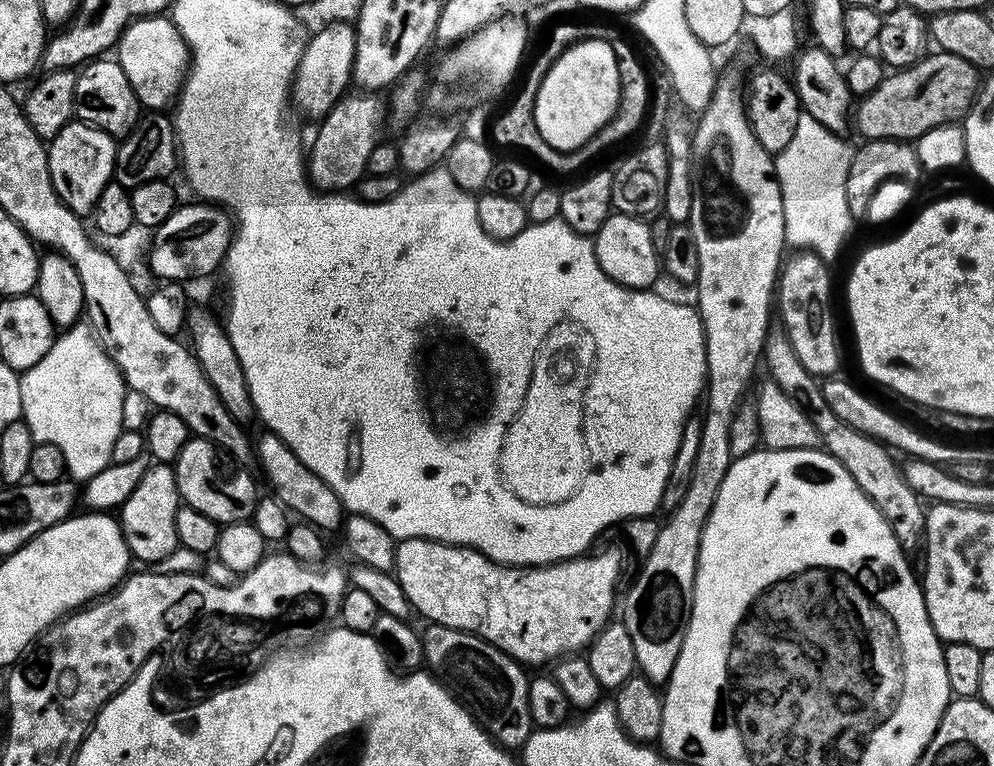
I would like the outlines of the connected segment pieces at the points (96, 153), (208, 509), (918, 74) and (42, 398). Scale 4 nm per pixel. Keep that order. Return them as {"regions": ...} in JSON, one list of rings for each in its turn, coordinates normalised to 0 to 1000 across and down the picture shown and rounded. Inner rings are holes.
{"regions":[[[[84,159],[67,162],[47,189],[48,221],[56,252],[77,282],[88,283],[96,272],[103,248],[108,240],[114,239],[118,192],[118,184],[108,172]]],[[[191,572],[187,582],[175,602],[175,615],[177,619],[177,638],[181,642],[181,651],[188,662],[199,666],[199,671],[207,671],[207,676],[217,680],[218,685],[240,684],[248,680],[258,663],[260,644],[258,644],[258,632],[254,628],[252,617],[245,612],[244,604],[238,603],[230,591],[226,590],[220,580],[214,574],[202,574],[200,572]]],[[[939,67],[931,72],[923,84],[906,89],[890,98],[889,106],[879,116],[874,125],[868,127],[859,141],[859,167],[869,176],[870,184],[875,183],[907,183],[921,184],[922,179],[932,175],[940,164],[948,164],[965,158],[978,140],[984,119],[984,90],[972,76],[964,76],[964,70]]],[[[80,418],[61,432],[46,465],[21,487],[19,513],[22,517],[21,542],[31,569],[37,578],[46,577],[60,585],[64,593],[65,612],[73,625],[87,629],[112,604],[115,577],[125,561],[123,551],[129,507],[117,475],[102,453],[91,423]]]]}

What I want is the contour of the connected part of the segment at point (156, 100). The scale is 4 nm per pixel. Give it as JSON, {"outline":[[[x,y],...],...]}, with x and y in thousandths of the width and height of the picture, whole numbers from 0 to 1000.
{"outline":[[[165,18],[134,26],[117,54],[115,76],[123,91],[127,91],[127,102],[131,102],[135,123],[149,144],[165,144],[169,134],[170,140],[178,129],[181,116],[185,114],[187,90],[191,82],[189,56]]]}

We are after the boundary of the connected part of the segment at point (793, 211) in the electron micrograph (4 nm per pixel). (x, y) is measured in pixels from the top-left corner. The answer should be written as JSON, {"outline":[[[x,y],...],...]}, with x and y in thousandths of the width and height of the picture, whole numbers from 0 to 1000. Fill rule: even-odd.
{"outline":[[[807,149],[803,154],[803,170],[799,170],[799,180],[795,180],[795,191],[779,204],[779,228],[785,238],[792,317],[802,319],[802,325],[820,329],[826,337],[834,337],[844,326],[859,291],[851,258],[851,227],[858,195],[853,193],[849,180],[817,151]]]}

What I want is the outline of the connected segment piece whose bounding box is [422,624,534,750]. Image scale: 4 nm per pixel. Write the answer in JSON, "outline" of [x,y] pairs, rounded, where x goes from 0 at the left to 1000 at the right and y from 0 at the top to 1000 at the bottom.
{"outline":[[[435,815],[431,821],[426,821],[425,834],[427,867],[474,926],[492,961],[504,977],[526,978],[537,954],[537,946],[531,915],[533,883],[527,879],[530,876],[523,863],[516,862],[476,825],[450,820],[444,815]]]}

